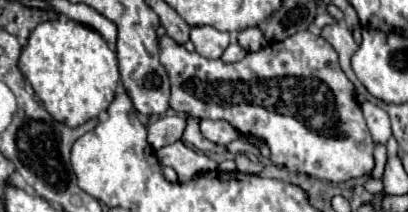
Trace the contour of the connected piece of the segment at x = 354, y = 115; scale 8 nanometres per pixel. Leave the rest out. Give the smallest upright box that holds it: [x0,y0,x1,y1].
[160,31,374,183]

